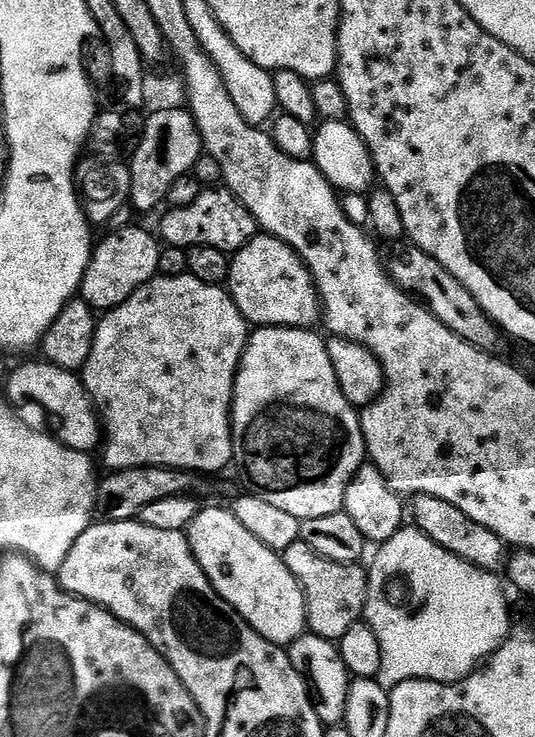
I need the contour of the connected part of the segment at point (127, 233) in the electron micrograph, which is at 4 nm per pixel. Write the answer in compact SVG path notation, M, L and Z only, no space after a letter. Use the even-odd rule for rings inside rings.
M120 228L92 249L86 274L80 283L79 295L93 310L117 308L130 294L149 284L159 273L159 256L162 244L144 228Z

